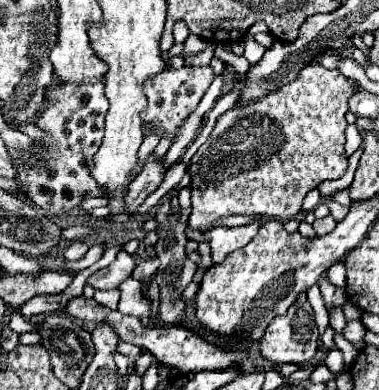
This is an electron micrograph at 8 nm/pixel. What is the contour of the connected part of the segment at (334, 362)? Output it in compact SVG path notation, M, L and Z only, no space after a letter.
M331 350L329 356L327 356L327 360L325 360L325 364L327 364L327 368L329 368L331 372L335 372L335 374L347 372L347 366L345 366L345 362L343 362L341 350Z

